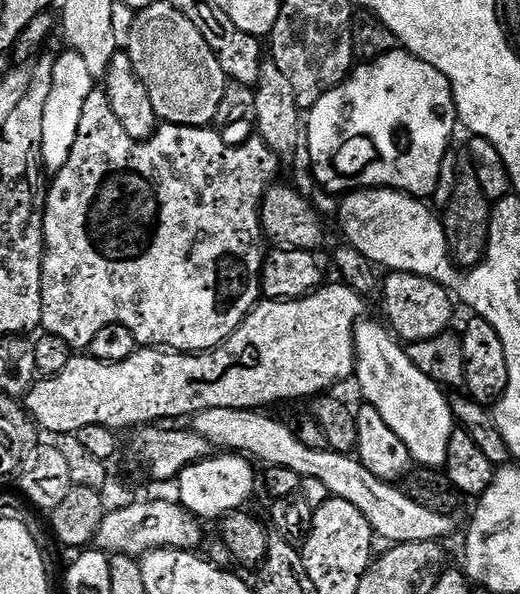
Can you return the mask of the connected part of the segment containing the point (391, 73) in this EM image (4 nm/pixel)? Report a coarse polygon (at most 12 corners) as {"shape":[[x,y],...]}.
{"shape":[[361,63],[307,113],[329,193],[425,199],[451,149],[449,81]]}

